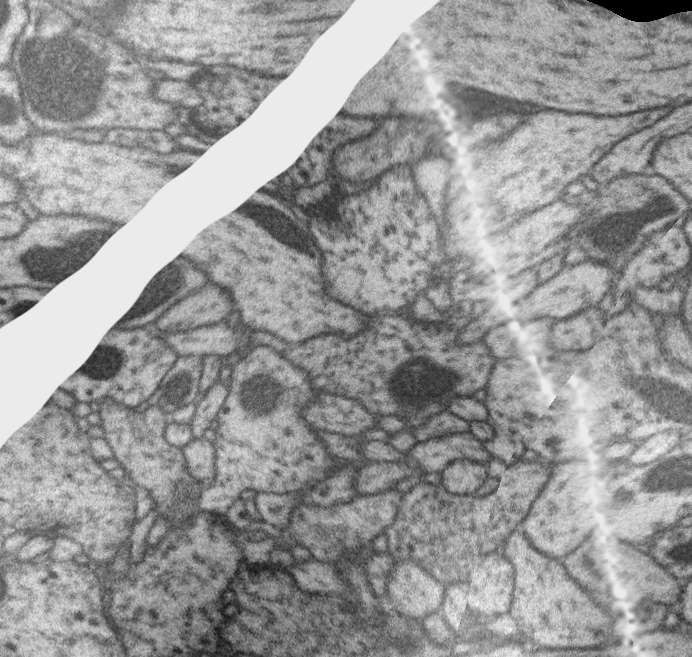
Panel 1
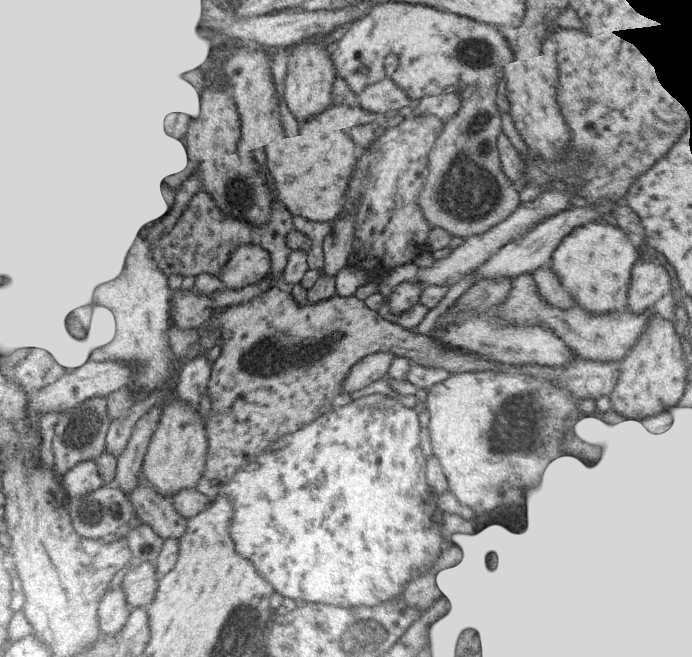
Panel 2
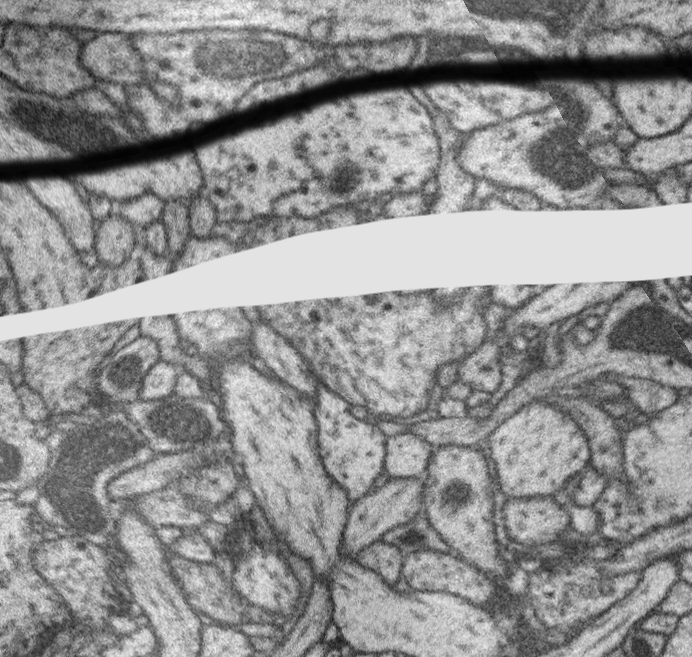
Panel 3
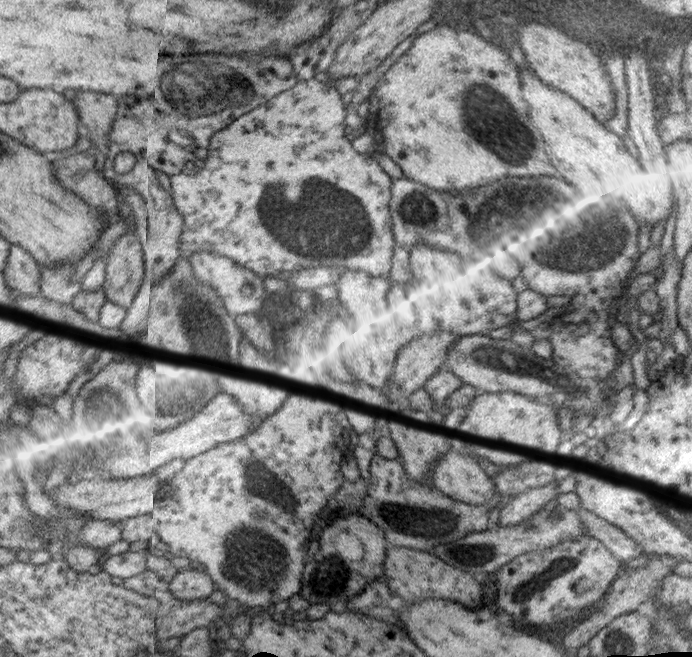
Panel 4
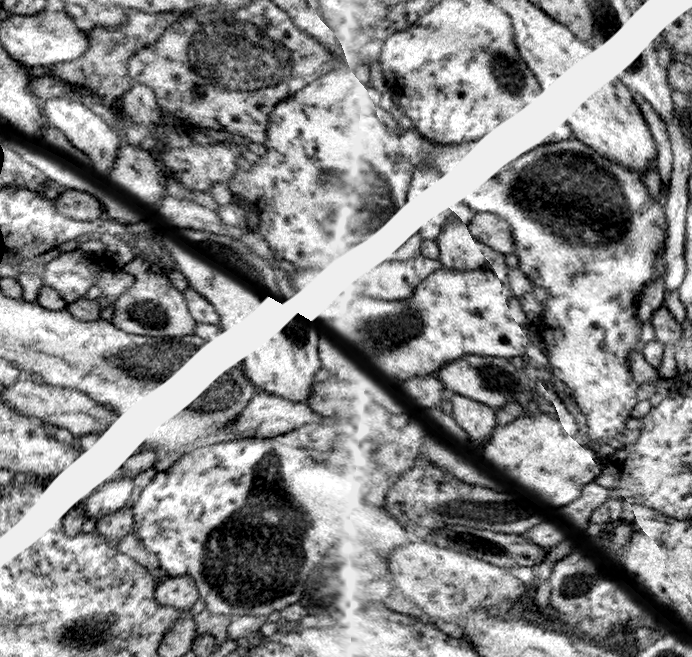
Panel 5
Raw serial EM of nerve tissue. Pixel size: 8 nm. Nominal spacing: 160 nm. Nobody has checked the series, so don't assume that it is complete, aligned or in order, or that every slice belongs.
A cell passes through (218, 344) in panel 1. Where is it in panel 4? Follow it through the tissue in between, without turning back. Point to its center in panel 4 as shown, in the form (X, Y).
(24, 275)

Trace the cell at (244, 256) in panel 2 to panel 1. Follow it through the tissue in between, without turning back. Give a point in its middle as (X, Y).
(467, 478)

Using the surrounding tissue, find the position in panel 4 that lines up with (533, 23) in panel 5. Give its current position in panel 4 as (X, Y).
(525, 76)

